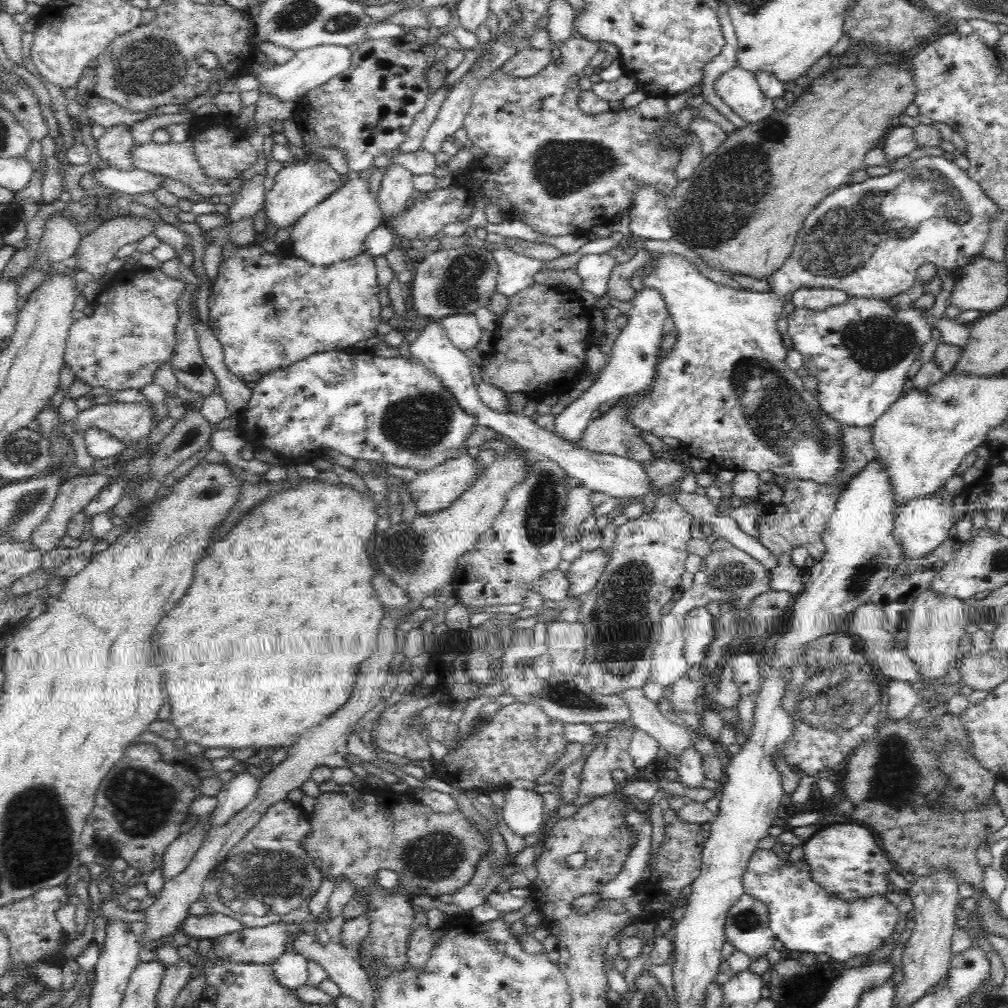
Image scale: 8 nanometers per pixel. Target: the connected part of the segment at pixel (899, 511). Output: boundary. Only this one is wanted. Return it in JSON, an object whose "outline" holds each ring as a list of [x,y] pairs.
{"outline":[[[934,492],[932,495],[918,496],[915,500],[898,505],[893,512],[892,534],[900,544],[901,552],[906,560],[914,561],[928,555],[941,542],[953,537],[955,522],[953,521],[953,496]]]}

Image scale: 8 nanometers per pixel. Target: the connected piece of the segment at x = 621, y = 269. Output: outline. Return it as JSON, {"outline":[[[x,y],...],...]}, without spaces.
{"outline":[[[647,248],[639,249],[631,259],[620,260],[620,263],[613,268],[607,293],[614,300],[624,302],[625,304],[626,302],[632,302],[636,294],[632,286],[630,286],[632,274],[644,264],[649,257],[649,252]]]}

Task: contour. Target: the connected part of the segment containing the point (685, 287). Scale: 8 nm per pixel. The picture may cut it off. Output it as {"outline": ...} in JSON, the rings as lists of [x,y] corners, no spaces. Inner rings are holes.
{"outline":[[[922,156],[920,159],[913,160],[909,166],[903,170],[892,170],[885,176],[869,178],[861,184],[846,184],[843,188],[836,188],[832,194],[828,195],[818,204],[806,218],[803,227],[797,234],[795,245],[790,256],[784,260],[776,272],[767,276],[766,283],[770,287],[767,292],[752,292],[744,290],[734,290],[728,286],[714,284],[712,280],[704,277],[686,258],[682,256],[672,256],[672,254],[654,254],[658,262],[658,270],[644,279],[644,286],[656,289],[664,297],[667,304],[667,311],[672,315],[675,330],[677,330],[677,339],[672,350],[664,356],[657,364],[655,383],[651,388],[648,399],[640,400],[640,404],[631,410],[632,414],[628,416],[630,423],[642,431],[648,431],[662,438],[662,436],[671,436],[679,440],[680,446],[691,457],[702,458],[709,464],[715,464],[718,470],[734,470],[735,472],[762,472],[768,470],[773,472],[774,476],[786,478],[786,480],[798,479],[814,481],[825,485],[843,469],[843,442],[841,442],[841,430],[832,416],[820,411],[819,400],[817,400],[817,391],[808,390],[804,387],[802,379],[786,362],[786,357],[790,348],[786,347],[782,341],[783,335],[776,328],[776,322],[782,318],[784,306],[792,302],[793,294],[800,288],[828,288],[839,289],[844,292],[848,298],[856,299],[881,299],[893,294],[907,292],[914,284],[917,278],[917,271],[924,264],[932,264],[938,268],[943,268],[947,275],[957,276],[965,266],[974,264],[982,257],[982,250],[988,240],[988,234],[991,230],[991,221],[1002,212],[1002,208],[996,205],[992,199],[985,195],[986,192],[980,187],[980,184],[972,180],[966,170],[959,168],[956,163],[951,163],[946,158],[936,158],[932,156]]]}

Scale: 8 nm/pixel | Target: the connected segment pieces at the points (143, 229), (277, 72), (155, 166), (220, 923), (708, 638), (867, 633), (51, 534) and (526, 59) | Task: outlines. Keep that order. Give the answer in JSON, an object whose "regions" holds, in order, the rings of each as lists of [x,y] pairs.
{"regions":[[[[132,216],[114,218],[110,222],[104,223],[98,229],[93,230],[89,235],[85,236],[77,246],[77,251],[73,259],[73,264],[80,270],[76,274],[76,281],[86,283],[90,276],[102,280],[106,275],[107,264],[115,257],[115,253],[126,244],[137,243],[145,236],[155,232],[156,223],[143,217]]],[[[341,44],[318,45],[307,49],[300,49],[298,52],[295,52],[292,60],[286,61],[274,69],[264,69],[254,64],[253,72],[270,94],[274,94],[280,100],[292,102],[296,96],[307,94],[309,90],[322,86],[332,77],[348,70],[351,65],[351,56],[352,50],[348,46],[342,46]]],[[[184,141],[182,144],[155,144],[155,142],[146,142],[142,145],[136,145],[130,152],[131,162],[135,169],[151,174],[162,175],[163,177],[170,177],[178,182],[190,186],[192,191],[207,197],[208,199],[226,199],[229,200],[231,195],[238,193],[243,183],[236,180],[212,180],[207,178],[202,171],[202,168],[197,164],[193,152],[193,144],[190,141]]],[[[210,911],[203,916],[190,914],[184,916],[182,922],[178,924],[178,930],[197,940],[201,938],[213,940],[216,937],[243,930],[244,927],[243,922],[236,918]]],[[[706,607],[690,610],[685,617],[684,659],[688,667],[701,667],[715,637],[717,620]]],[[[866,603],[855,608],[850,619],[850,624],[845,632],[850,635],[859,636],[864,640],[864,650],[866,657],[877,666],[880,674],[888,679],[901,679],[904,681],[922,682],[922,677],[918,673],[918,667],[914,665],[911,658],[902,648],[897,648],[894,638],[890,632],[883,628],[883,612],[880,608],[874,606],[874,603]]],[[[99,473],[92,475],[76,475],[68,478],[68,480],[62,483],[62,486],[58,491],[58,496],[56,497],[44,524],[41,524],[32,533],[31,543],[44,553],[56,548],[56,546],[58,546],[58,540],[67,534],[68,522],[83,510],[83,508],[93,499],[93,496],[96,496],[96,493],[100,492],[102,486],[110,484],[110,482],[112,482],[112,477]]],[[[528,46],[526,49],[522,48],[500,66],[500,71],[513,77],[530,78],[538,74],[554,57],[552,50],[534,49]]]]}

